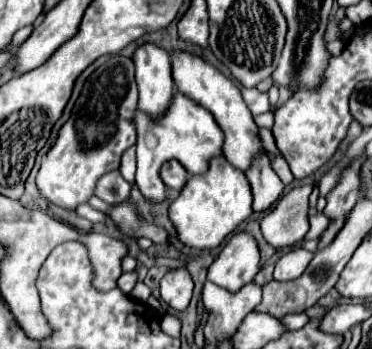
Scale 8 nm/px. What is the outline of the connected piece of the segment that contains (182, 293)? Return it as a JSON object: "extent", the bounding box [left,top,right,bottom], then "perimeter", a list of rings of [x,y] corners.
{"extent":[160,267,194,311],"perimeter":[[[186,267],[172,269],[160,279],[162,299],[176,311],[184,311],[188,307],[192,289],[194,289],[194,283],[192,283],[192,277]]]}

